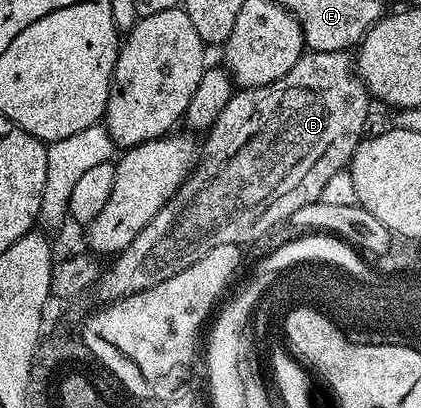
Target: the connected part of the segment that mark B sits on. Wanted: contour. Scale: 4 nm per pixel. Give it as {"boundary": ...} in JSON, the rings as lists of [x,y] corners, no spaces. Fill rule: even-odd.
{"boundary":[[[307,50],[293,70],[277,78],[277,82],[256,88],[239,88],[229,98],[225,110],[217,114],[217,122],[206,129],[207,141],[202,141],[200,158],[187,180],[173,198],[153,214],[153,222],[149,222],[149,226],[145,226],[145,230],[141,230],[141,234],[112,259],[115,261],[111,265],[106,265],[97,283],[100,298],[110,302],[157,286],[157,282],[181,274],[185,266],[193,266],[197,258],[205,258],[205,254],[216,246],[246,246],[273,231],[282,220],[283,223],[290,221],[293,210],[301,210],[301,206],[309,206],[309,202],[318,200],[325,182],[350,165],[351,155],[365,136],[363,127],[367,124],[370,104],[373,104],[372,97],[347,52]]]}

